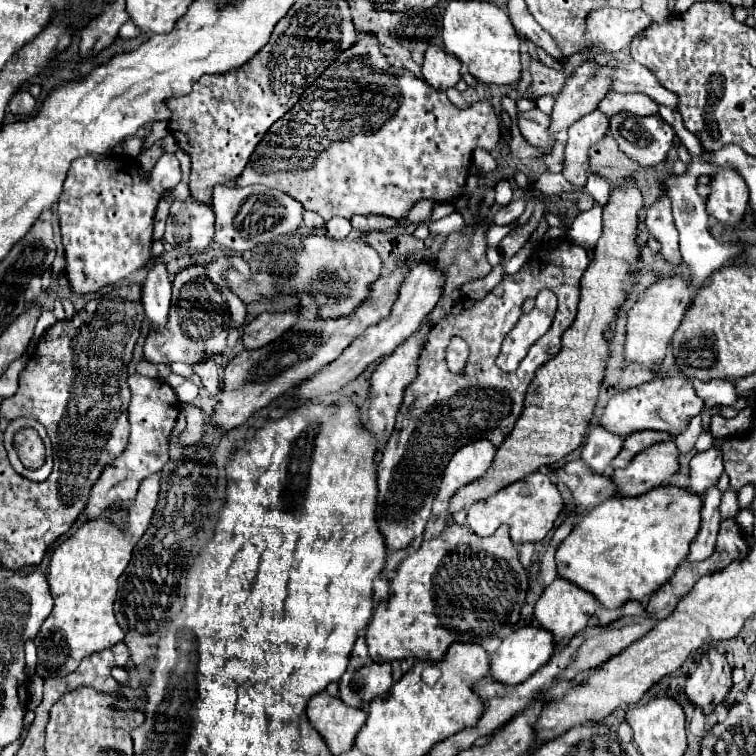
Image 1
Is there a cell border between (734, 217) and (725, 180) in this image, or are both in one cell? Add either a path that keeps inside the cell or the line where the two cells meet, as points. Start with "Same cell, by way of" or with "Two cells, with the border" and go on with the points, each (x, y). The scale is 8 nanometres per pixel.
Same cell, by way of (737, 205)

